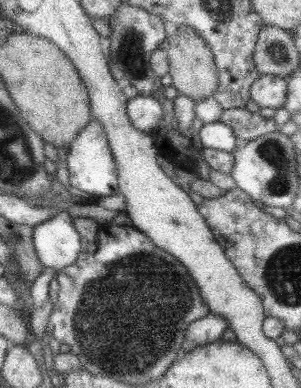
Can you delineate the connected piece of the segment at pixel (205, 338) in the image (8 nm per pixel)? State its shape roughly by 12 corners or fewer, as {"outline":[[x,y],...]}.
{"outline":[[213,313],[190,323],[182,352],[219,340],[227,320]]}

